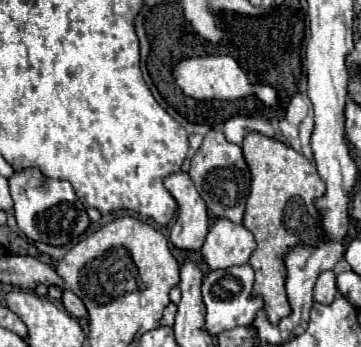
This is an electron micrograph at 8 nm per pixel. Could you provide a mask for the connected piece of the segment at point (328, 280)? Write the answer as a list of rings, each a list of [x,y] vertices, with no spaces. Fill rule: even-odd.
[[[324,271],[314,285],[314,301],[322,303],[322,305],[330,305],[334,301],[336,293],[338,293],[336,275],[332,271]]]

